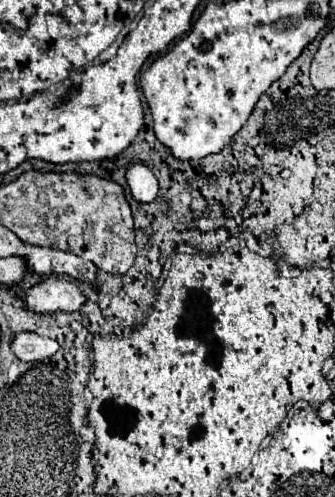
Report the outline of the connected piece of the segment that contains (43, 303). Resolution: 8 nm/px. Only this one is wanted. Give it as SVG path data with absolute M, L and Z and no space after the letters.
M48 277L40 285L32 287L26 293L26 305L38 313L52 313L52 311L78 311L84 303L84 295L78 291L76 285Z

